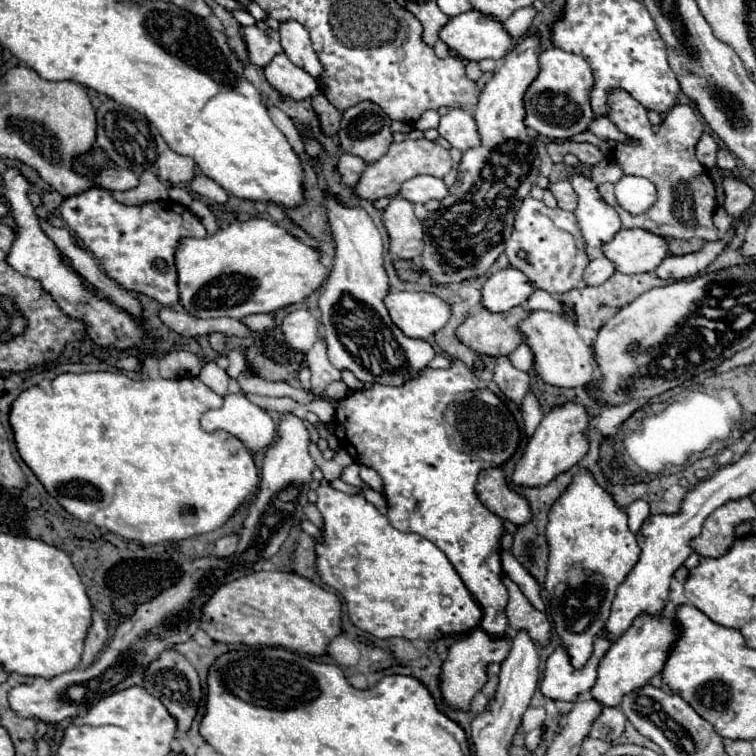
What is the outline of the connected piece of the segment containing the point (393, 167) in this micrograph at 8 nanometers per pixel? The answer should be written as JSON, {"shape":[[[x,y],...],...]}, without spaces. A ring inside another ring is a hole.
{"shape":[[[406,139],[402,143],[392,143],[384,157],[370,163],[364,175],[360,177],[360,183],[354,189],[356,189],[356,195],[376,201],[384,195],[396,195],[396,191],[400,191],[400,185],[416,175],[444,177],[450,169],[452,169],[452,159],[450,159],[448,149],[428,139]]]}

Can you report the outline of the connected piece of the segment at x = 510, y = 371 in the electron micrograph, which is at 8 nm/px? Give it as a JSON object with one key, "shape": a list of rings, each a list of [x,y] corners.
{"shape":[[[498,357],[496,367],[494,367],[494,381],[500,387],[500,391],[512,399],[514,403],[522,403],[524,395],[530,389],[530,375],[516,369],[508,357]]]}

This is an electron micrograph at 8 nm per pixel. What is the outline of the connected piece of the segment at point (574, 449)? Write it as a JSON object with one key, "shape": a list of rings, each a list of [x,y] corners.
{"shape":[[[568,401],[560,407],[554,407],[550,413],[546,413],[544,419],[540,421],[536,433],[532,435],[524,457],[518,461],[512,481],[516,485],[524,485],[524,487],[540,487],[540,485],[548,483],[548,479],[554,479],[556,475],[568,471],[588,451],[590,419],[592,417],[588,415],[586,407],[576,401]]]}

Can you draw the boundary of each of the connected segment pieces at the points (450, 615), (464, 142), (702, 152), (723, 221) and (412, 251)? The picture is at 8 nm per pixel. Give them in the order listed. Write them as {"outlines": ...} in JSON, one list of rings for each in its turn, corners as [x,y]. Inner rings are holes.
{"outlines":[[[[318,489],[316,507],[324,517],[324,543],[316,545],[318,569],[322,581],[336,589],[346,605],[350,619],[362,631],[388,639],[388,637],[404,637],[404,639],[422,639],[434,641],[444,635],[466,633],[480,625],[482,609],[466,589],[464,581],[448,561],[448,557],[428,539],[414,533],[400,533],[394,529],[388,519],[364,499],[364,495],[346,495],[336,489]]],[[[450,109],[440,119],[438,131],[452,147],[456,147],[460,151],[468,151],[468,149],[480,145],[480,135],[478,135],[478,129],[476,129],[476,121],[466,111]]],[[[704,133],[702,139],[698,141],[696,145],[696,157],[700,159],[700,163],[706,167],[706,169],[714,169],[716,167],[716,153],[718,153],[718,145],[716,141]]],[[[722,207],[714,213],[714,225],[718,227],[718,231],[726,233],[726,231],[728,231],[728,227],[732,227],[732,223],[734,223],[734,219],[732,219],[730,215],[726,215],[726,211],[724,211]]],[[[400,197],[384,209],[384,225],[390,235],[390,249],[394,257],[416,259],[424,249],[422,221],[414,215],[414,205]]]]}

